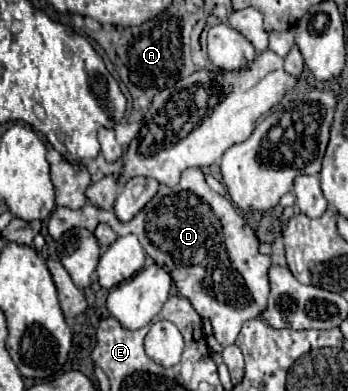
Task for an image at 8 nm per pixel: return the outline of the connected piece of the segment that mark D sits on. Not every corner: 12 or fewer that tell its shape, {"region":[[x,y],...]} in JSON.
{"region":[[198,168],[128,224],[58,206],[46,230],[138,236],[222,346],[268,302],[246,218]]}

